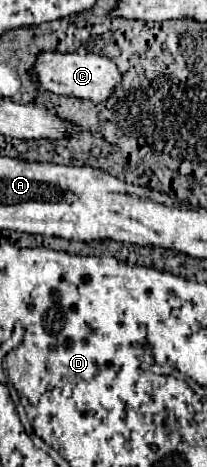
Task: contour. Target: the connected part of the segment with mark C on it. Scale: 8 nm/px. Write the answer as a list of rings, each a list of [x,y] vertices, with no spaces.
[[[41,53],[37,57],[37,63],[33,67],[33,75],[39,81],[39,87],[43,91],[65,95],[65,97],[77,97],[77,99],[89,99],[99,101],[99,97],[111,97],[117,87],[121,85],[121,71],[117,65],[101,55],[95,53]]]

